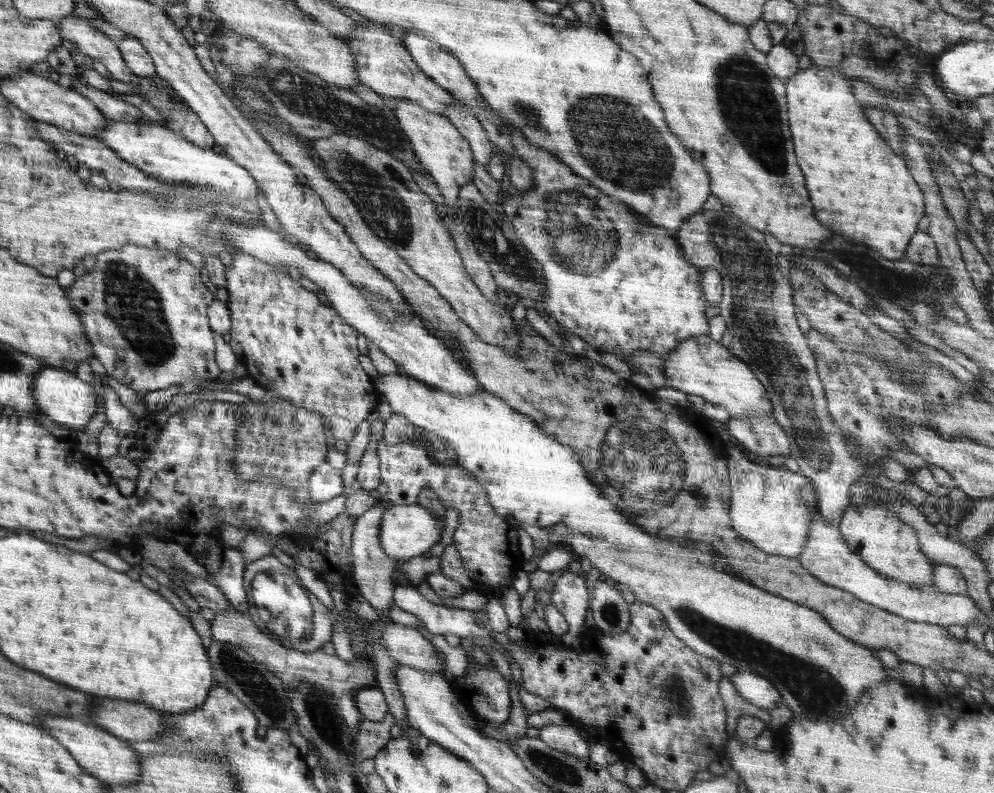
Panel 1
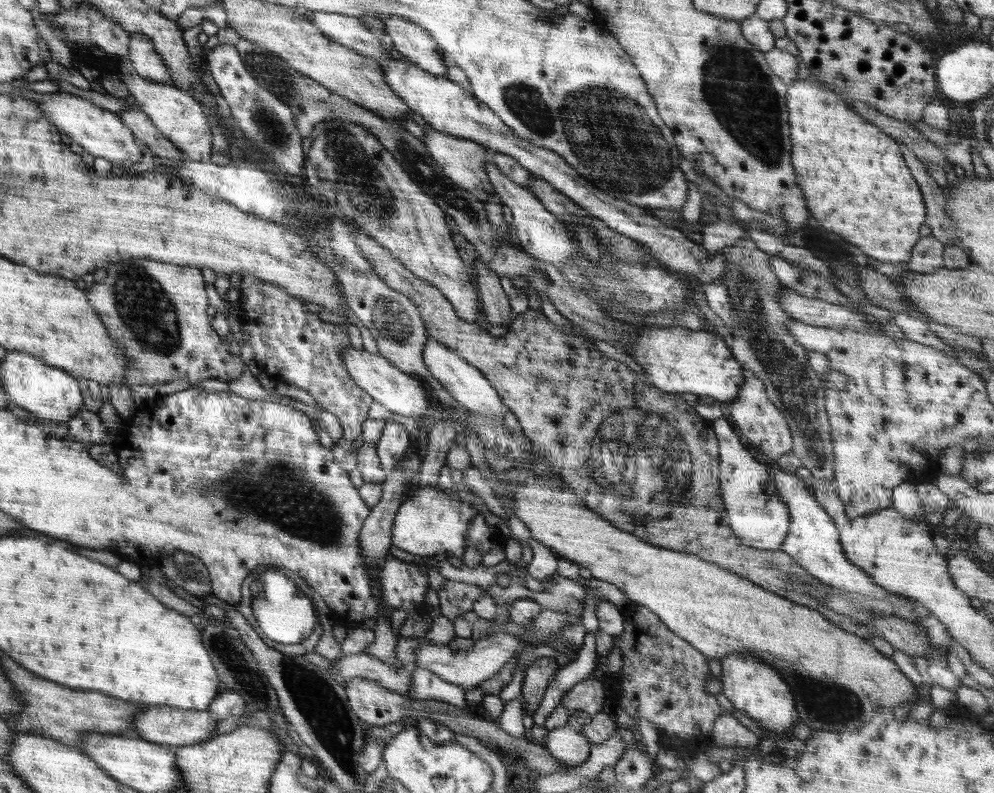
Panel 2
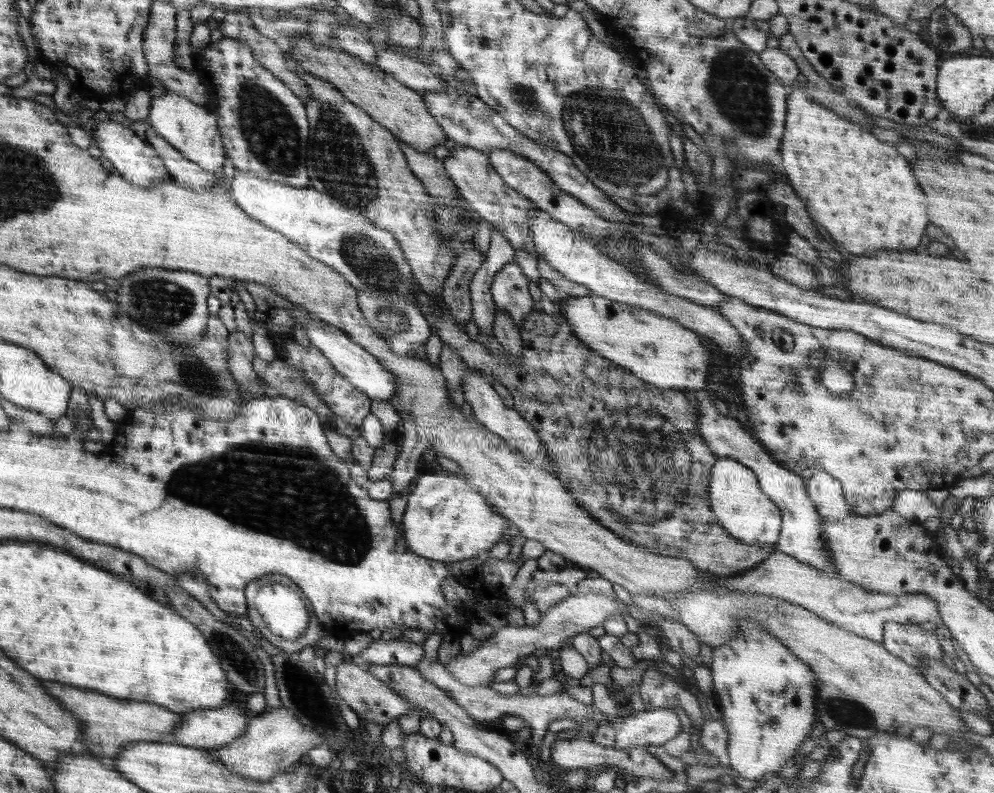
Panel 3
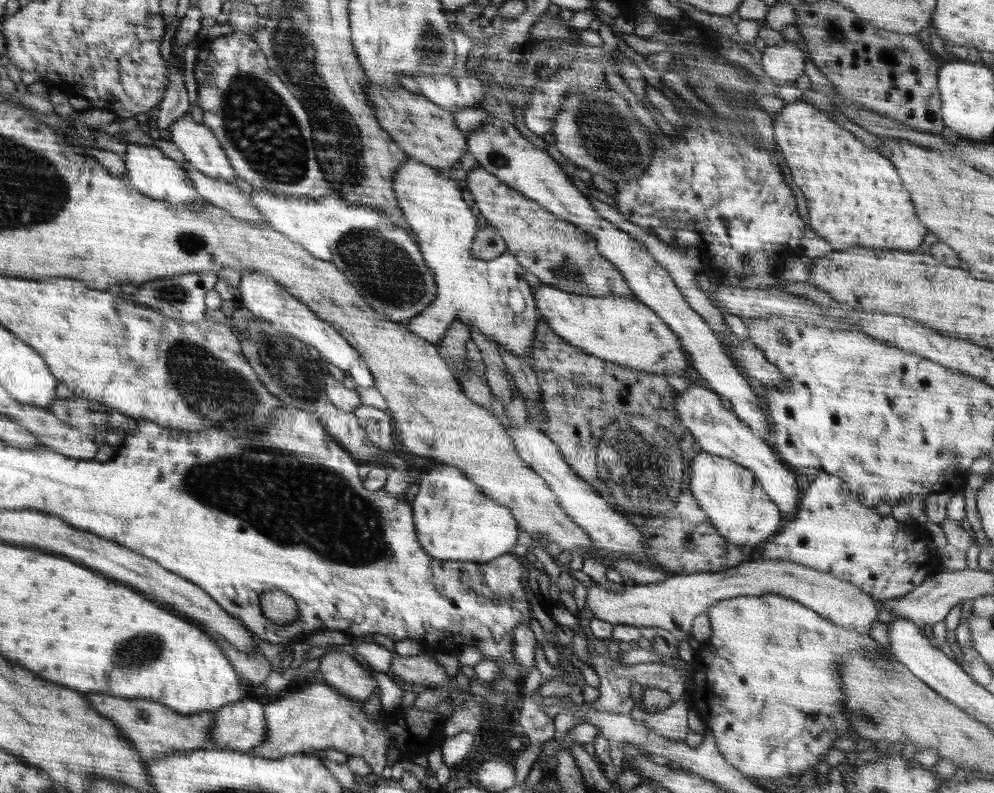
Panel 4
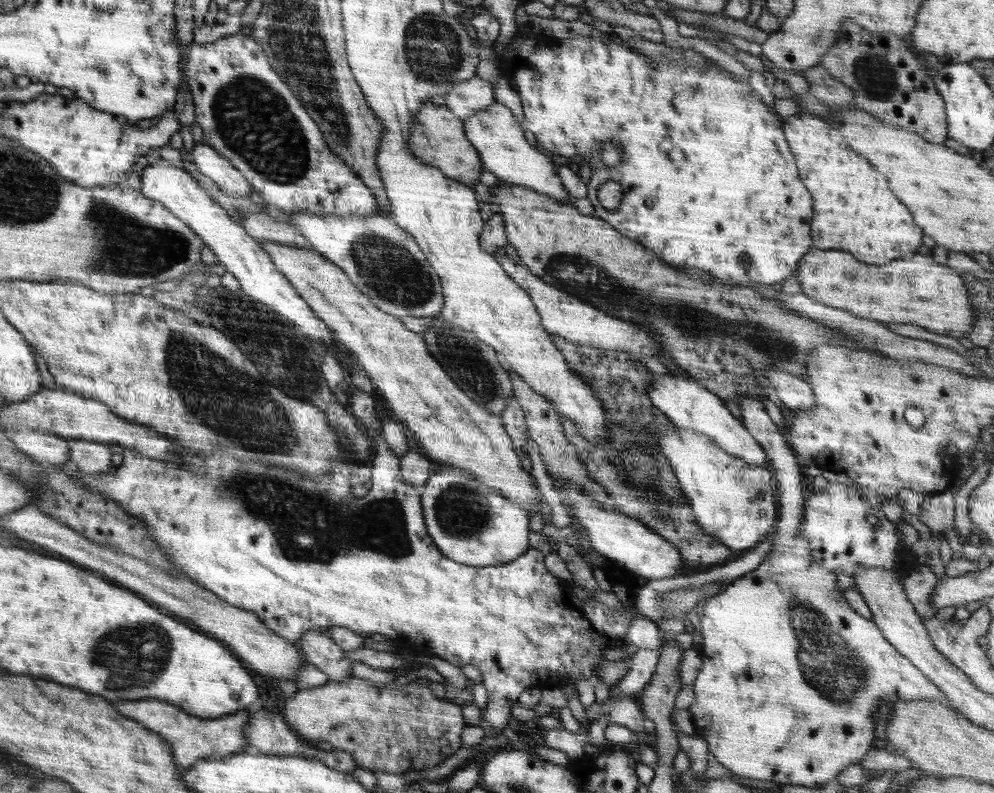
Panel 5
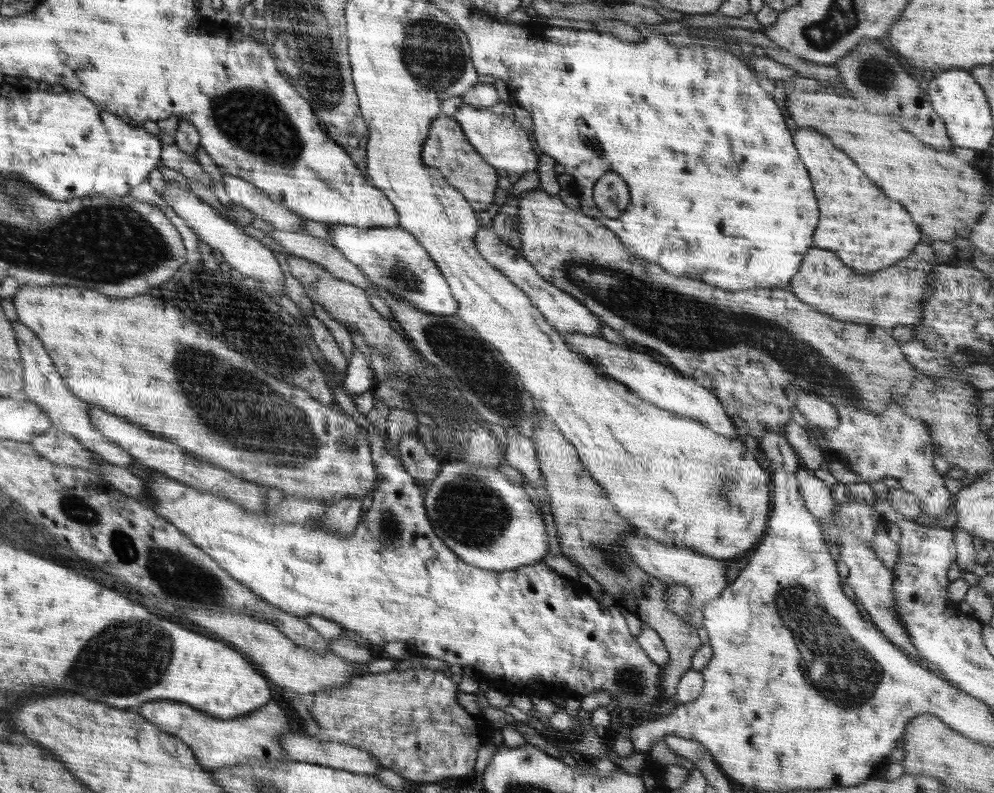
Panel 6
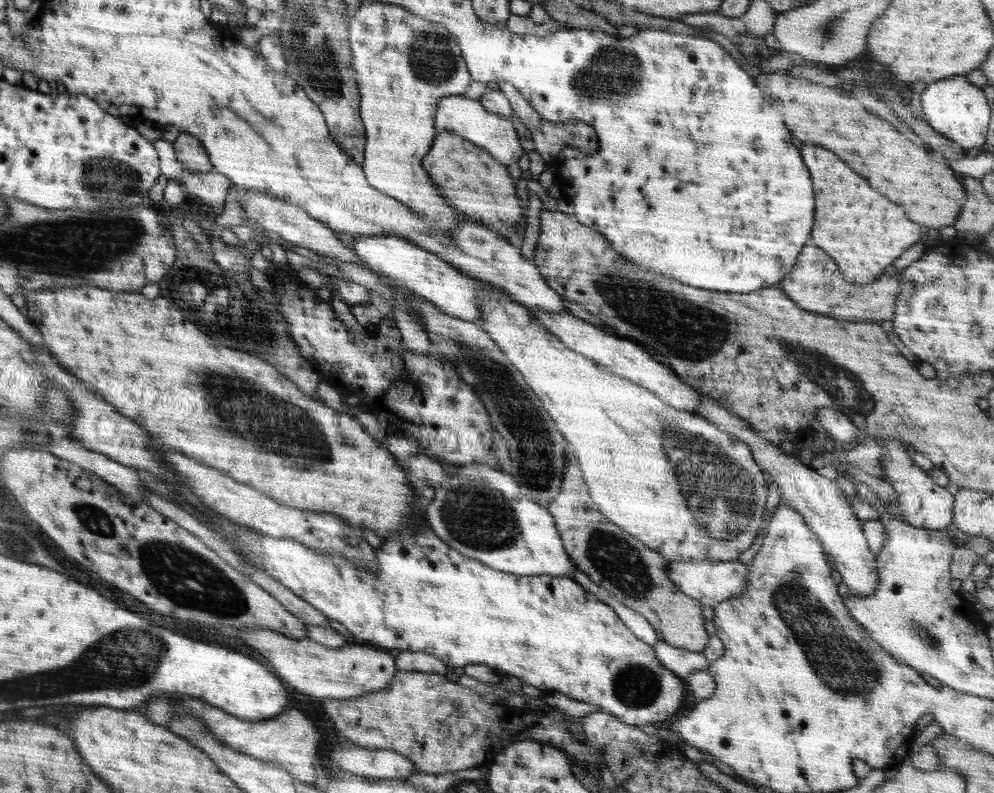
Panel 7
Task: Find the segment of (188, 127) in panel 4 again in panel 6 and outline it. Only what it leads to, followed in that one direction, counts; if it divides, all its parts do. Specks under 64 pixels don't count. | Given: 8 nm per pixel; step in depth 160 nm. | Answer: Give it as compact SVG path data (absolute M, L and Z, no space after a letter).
M224 172L222 175L227 195L235 204L240 204L256 217L270 222L278 230L306 232L302 228L303 217L268 198L259 187L240 177L234 177Z

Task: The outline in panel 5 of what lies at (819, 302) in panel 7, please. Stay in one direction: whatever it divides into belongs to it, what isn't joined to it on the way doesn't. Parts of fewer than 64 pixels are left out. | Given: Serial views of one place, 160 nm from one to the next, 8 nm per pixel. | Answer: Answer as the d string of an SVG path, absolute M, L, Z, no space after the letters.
M811 250L800 259L797 266L797 279L802 292L816 302L883 324L892 322L922 326L936 334L952 336L965 342L966 336L974 335L972 328L977 316L971 308L967 286L962 278L964 276L954 272L952 268L936 264L932 258L926 258L922 254L916 254L912 258L900 258L900 260L888 262L886 266L868 266L865 262L852 258L848 252L840 252L840 250L812 252Z

